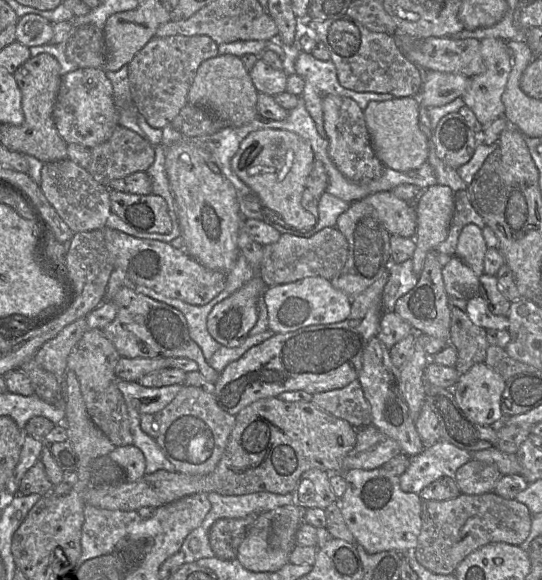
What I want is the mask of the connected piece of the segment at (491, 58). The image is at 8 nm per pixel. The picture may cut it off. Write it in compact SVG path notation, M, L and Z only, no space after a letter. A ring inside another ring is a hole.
M484 38L480 40L480 52L485 64L485 70L470 78L468 87L461 98L464 105L474 113L477 120L485 127L504 114L502 94L511 69L511 53L506 41L498 38Z

